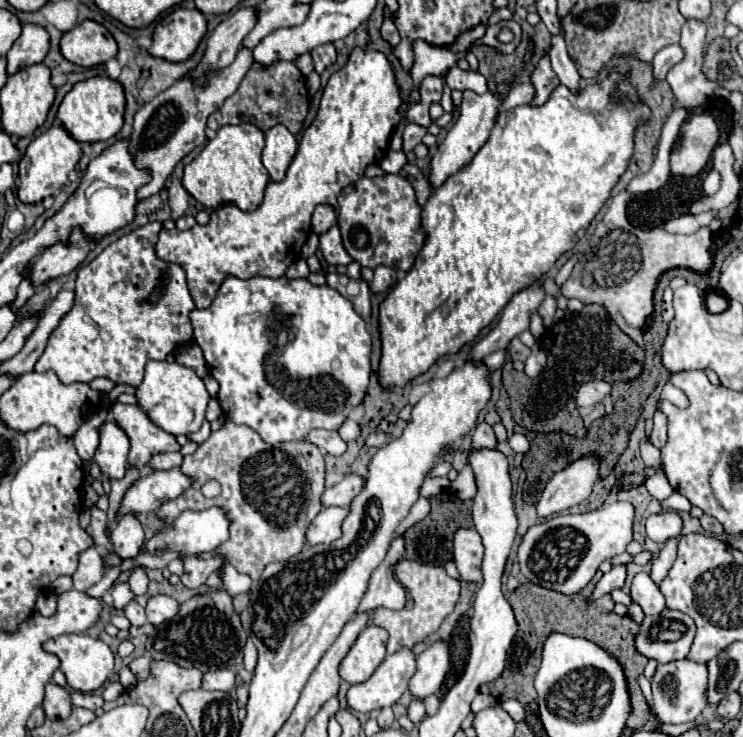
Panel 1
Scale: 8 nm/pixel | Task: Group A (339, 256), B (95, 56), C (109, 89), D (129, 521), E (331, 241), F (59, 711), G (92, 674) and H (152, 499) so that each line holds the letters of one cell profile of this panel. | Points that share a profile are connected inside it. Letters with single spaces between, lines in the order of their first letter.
A E
B
C
D
F
G
H

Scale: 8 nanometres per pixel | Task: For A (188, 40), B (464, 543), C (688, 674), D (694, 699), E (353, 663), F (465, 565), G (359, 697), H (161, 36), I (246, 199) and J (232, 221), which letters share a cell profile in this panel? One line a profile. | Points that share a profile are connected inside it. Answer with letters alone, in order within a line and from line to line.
A H
B F
C D
E
G
I
J

